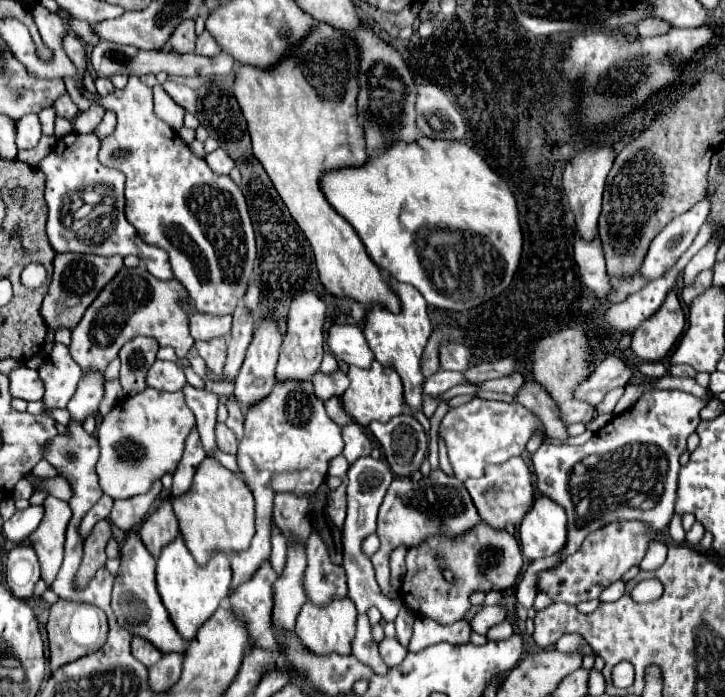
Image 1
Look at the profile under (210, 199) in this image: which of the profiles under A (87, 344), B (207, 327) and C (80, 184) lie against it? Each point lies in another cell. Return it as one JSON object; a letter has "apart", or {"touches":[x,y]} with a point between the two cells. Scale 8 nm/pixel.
{"A":{"touches":[186,293]},"B":{"touches":[213,314]},"C":{"touches":[125,213]}}

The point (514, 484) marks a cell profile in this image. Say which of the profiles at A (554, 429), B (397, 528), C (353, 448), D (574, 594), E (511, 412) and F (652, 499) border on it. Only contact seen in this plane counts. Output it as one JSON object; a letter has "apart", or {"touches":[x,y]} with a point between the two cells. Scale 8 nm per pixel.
{"A":"apart","B":{"touches":[473,502]},"C":"apart","D":"apart","E":{"touches":[492,464]},"F":{"touches":[534,476]}}

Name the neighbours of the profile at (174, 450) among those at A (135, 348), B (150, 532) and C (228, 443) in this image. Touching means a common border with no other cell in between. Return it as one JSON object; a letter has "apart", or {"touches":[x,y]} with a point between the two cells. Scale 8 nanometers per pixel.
{"A":{"touches":[136,394]},"B":"apart","C":"apart"}

